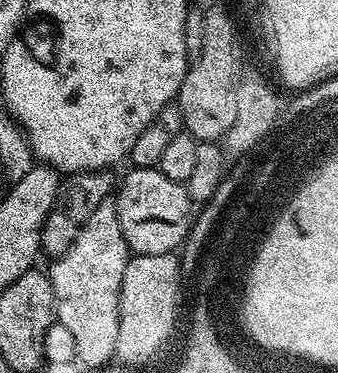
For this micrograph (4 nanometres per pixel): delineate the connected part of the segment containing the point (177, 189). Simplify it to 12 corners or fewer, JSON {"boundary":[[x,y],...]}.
{"boundary":[[132,167],[114,197],[133,254],[184,245],[187,188]]}

